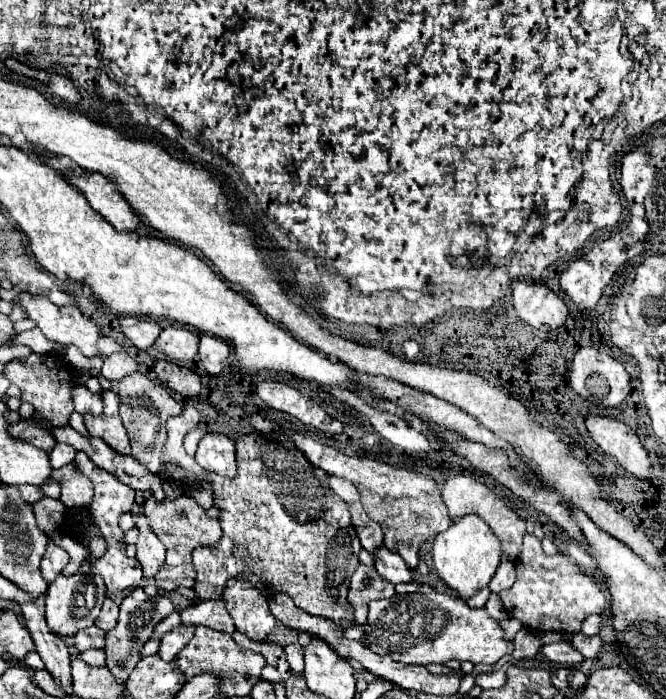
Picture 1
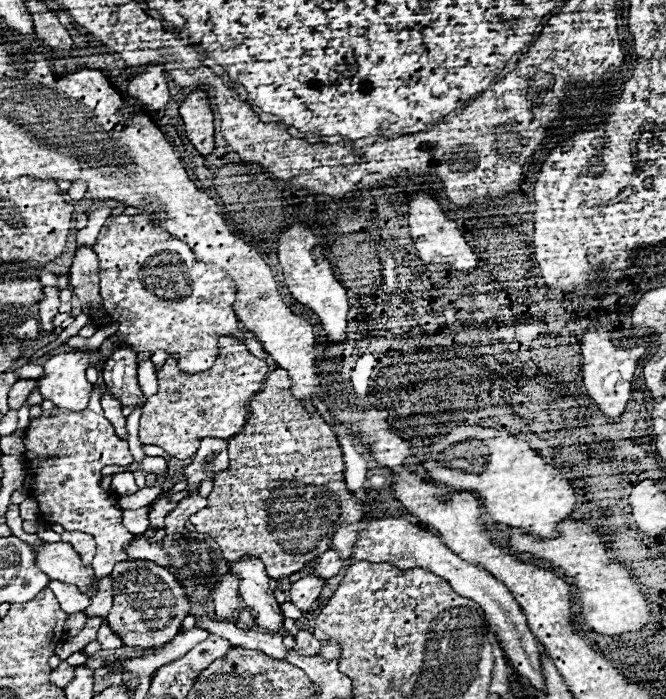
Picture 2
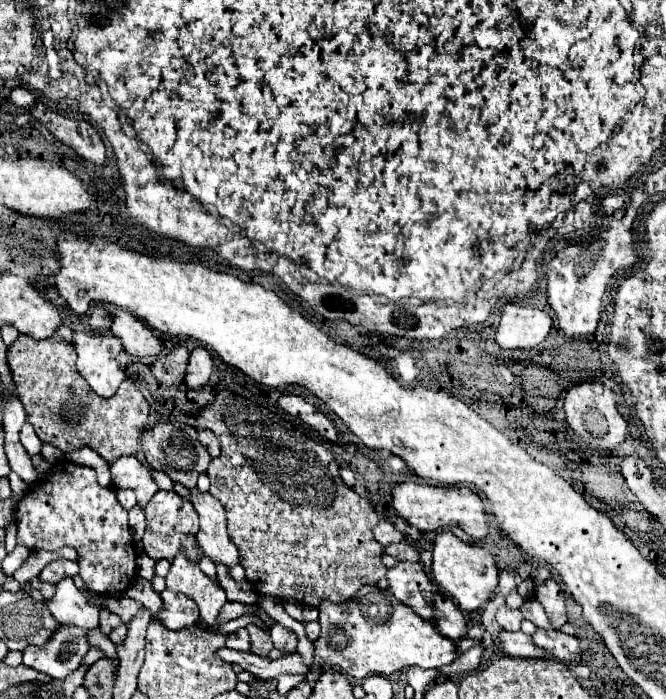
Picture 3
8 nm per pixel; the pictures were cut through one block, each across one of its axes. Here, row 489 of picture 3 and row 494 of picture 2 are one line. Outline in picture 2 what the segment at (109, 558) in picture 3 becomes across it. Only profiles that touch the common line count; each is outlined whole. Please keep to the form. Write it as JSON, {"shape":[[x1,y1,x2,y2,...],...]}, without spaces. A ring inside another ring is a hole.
{"shape":[[94,390,88,408,82,412,66,412,56,408,50,416,42,414,26,428,24,434,24,460,28,464,28,472,36,478,30,494,40,506,40,518,48,524,62,524,68,532,84,532,94,536,96,556,92,560,92,570,98,580,110,576,116,562,128,560,124,546,134,538,122,526,122,510,116,496,100,488,100,470,104,466,126,466,132,462,128,444,116,436,114,426,104,418,100,398,100,390]]}

